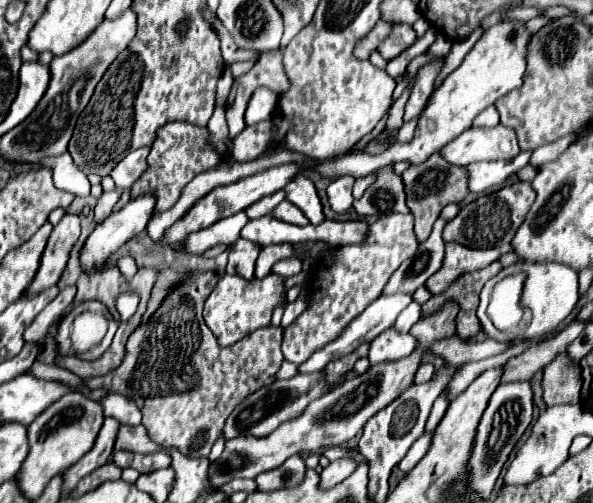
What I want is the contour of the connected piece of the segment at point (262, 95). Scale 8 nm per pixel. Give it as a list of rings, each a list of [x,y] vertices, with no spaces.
[[[259,87],[253,93],[249,107],[245,111],[245,123],[255,125],[255,123],[261,123],[265,119],[271,119],[275,113],[275,107],[277,107],[277,99],[279,99],[277,93],[269,91],[267,87]]]

